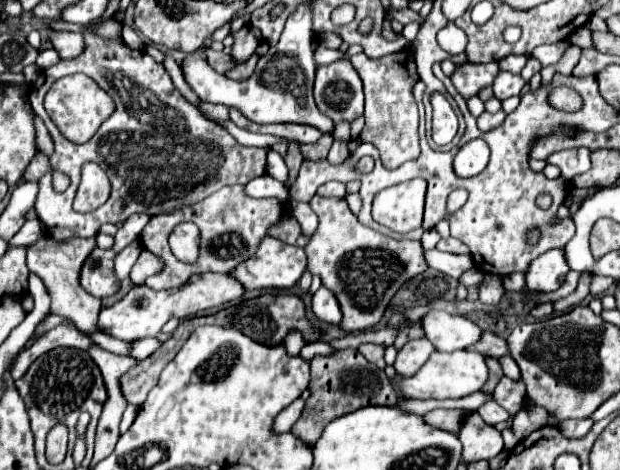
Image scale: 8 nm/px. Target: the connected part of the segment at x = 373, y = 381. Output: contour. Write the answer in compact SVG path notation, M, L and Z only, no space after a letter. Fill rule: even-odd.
M341 349L325 357L315 357L311 361L309 391L311 397L305 401L299 421L291 427L291 433L305 445L313 445L317 435L321 435L321 427L325 427L329 419L337 419L337 415L345 415L349 411L357 411L357 407L367 405L397 405L399 401L399 395L397 391L393 391L393 385L385 371L369 363L355 349Z

